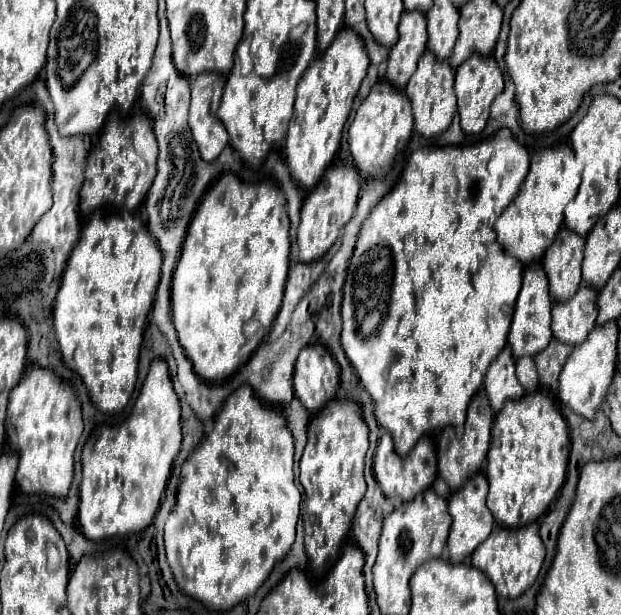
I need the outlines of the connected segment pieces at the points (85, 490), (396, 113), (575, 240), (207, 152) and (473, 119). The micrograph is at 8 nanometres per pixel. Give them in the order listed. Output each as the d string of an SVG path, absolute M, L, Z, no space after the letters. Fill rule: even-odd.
M153 360L135 406L120 425L95 428L83 447L83 482L79 526L87 540L143 532L155 518L165 494L171 466L181 448L179 398L173 390L165 360Z
M379 80L379 86L359 106L351 126L349 126L349 154L363 178L383 180L393 168L395 156L405 150L413 134L413 114L411 102L403 90L393 88L387 80Z
M561 228L555 244L543 258L543 270L549 278L549 292L555 302L567 302L581 286L581 262L585 240Z
M199 74L191 86L189 128L205 162L213 162L229 142L225 126L217 120L221 94L223 80L219 74Z
M469 58L459 66L455 72L455 92L459 98L459 118L461 118L461 130L465 134L479 134L489 118L489 106L495 100L495 96L503 88L503 74L497 66L495 58Z

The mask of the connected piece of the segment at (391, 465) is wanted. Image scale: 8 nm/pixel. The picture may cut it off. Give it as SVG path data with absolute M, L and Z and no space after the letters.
M383 434L383 438L379 440L377 452L375 452L375 462L373 462L373 470L375 470L375 478L383 490L383 494L387 498L401 498L403 502L415 498L415 494L423 492L427 486L433 484L435 480L435 446L433 440L429 436L423 436L417 446L409 452L407 458L399 458L399 454L395 454L393 450L393 442L389 434Z

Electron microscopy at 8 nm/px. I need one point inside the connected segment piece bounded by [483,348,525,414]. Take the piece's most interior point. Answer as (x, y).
(501, 383)

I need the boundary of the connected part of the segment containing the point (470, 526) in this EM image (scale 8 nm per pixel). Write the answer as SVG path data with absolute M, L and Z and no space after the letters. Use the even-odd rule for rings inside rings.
M477 474L475 478L471 478L463 486L463 490L457 490L457 492L451 494L449 514L453 518L453 524L451 524L451 534L449 534L449 540L447 540L451 564L465 562L473 554L473 550L487 538L487 534L491 534L495 520L493 520L493 514L485 506L485 498L487 498L487 478L483 474Z

